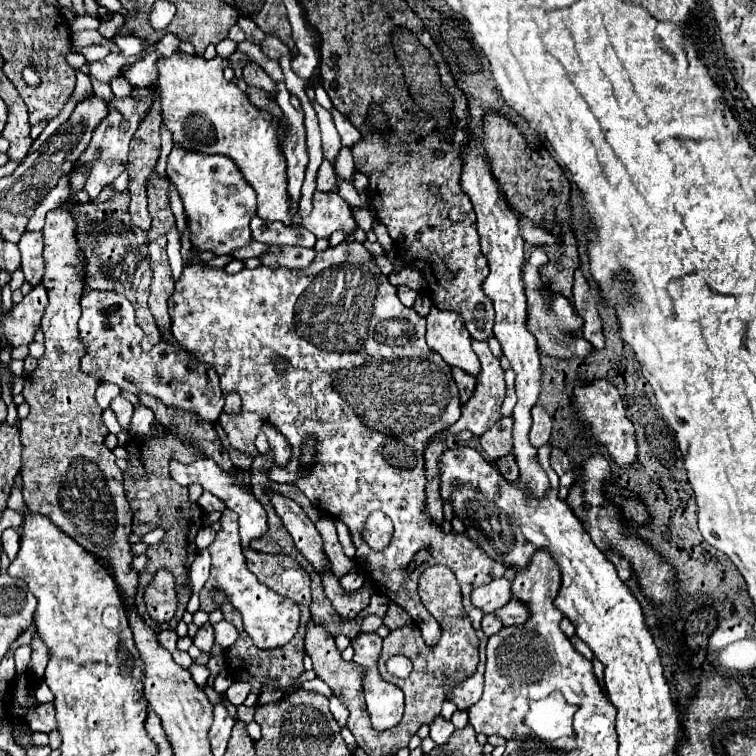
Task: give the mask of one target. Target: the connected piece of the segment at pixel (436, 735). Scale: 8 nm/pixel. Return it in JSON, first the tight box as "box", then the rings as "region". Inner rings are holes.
{"box":[430,715,454,745],"region":[[[438,715],[438,717],[430,723],[430,737],[432,737],[438,745],[444,743],[444,741],[452,735],[452,731],[454,731],[452,721],[450,721],[450,719],[444,719],[442,715]]]}

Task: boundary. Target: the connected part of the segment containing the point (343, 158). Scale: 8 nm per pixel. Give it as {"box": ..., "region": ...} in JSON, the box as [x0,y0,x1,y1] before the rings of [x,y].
{"box":[336,147,354,179],"region":[[[346,147],[340,149],[340,155],[338,155],[338,159],[336,159],[336,173],[342,175],[342,177],[346,177],[346,179],[350,179],[352,173],[354,173],[352,153],[350,153],[350,149],[346,149]]]}

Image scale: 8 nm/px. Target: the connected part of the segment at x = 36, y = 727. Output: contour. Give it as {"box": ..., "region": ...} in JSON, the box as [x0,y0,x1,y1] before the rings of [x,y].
{"box":[26,703,56,733],"region":[[[40,703],[34,709],[28,711],[26,723],[32,727],[32,731],[44,731],[50,733],[56,729],[56,719],[54,719],[54,705],[52,703]]]}

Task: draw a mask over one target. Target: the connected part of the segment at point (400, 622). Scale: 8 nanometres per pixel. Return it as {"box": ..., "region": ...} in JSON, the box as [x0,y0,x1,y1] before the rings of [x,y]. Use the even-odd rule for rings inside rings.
{"box":[384,601,414,629],"region":[[[390,601],[388,613],[386,613],[386,617],[384,617],[384,625],[386,625],[388,629],[398,629],[398,627],[412,625],[412,623],[414,623],[412,617],[410,617],[402,607],[398,607],[394,601]]]}

